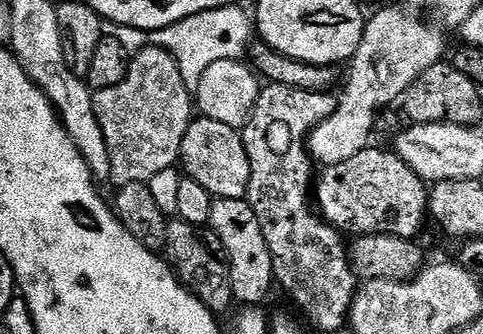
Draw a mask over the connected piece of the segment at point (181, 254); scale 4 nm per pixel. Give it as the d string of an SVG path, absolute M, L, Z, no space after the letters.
M174 217L167 221L167 244L163 251L164 257L173 268L173 273L196 296L207 309L221 316L229 305L234 305L233 289L229 264L225 249L219 236L211 228L187 224L183 219Z

